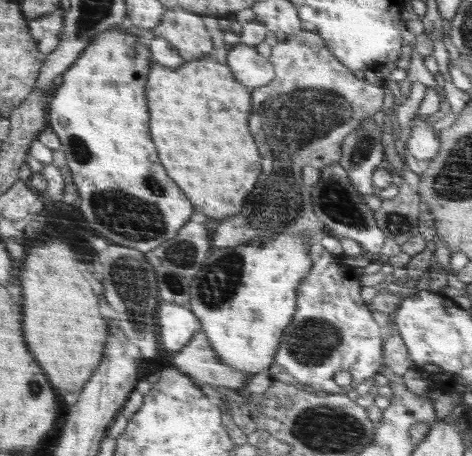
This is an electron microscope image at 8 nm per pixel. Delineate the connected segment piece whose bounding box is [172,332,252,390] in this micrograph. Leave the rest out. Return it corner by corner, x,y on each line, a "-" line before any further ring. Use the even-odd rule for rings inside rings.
205,332
198,333
192,343
176,352
173,360
172,365
201,384
242,390
252,377
240,369
224,365

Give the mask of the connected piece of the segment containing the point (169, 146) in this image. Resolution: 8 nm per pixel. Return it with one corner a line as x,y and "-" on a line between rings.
211,55
187,61
178,68
154,64
148,92
150,110
154,112
154,140
158,144
158,150
162,152
162,162
166,164
170,176
174,176
178,184
182,184
182,190
194,200
196,208
206,212
208,216
224,220
240,214
244,200
256,186
258,174
262,170
256,144
248,130
250,106
253,106
250,87
237,79
229,64
222,64

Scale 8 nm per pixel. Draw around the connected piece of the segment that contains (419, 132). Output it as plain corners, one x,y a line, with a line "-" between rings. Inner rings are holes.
423,116
420,120
415,120
416,124
411,124
410,138
407,140
408,150
412,156
421,164
426,163
438,154
441,139
436,139
432,126
426,125
428,116

